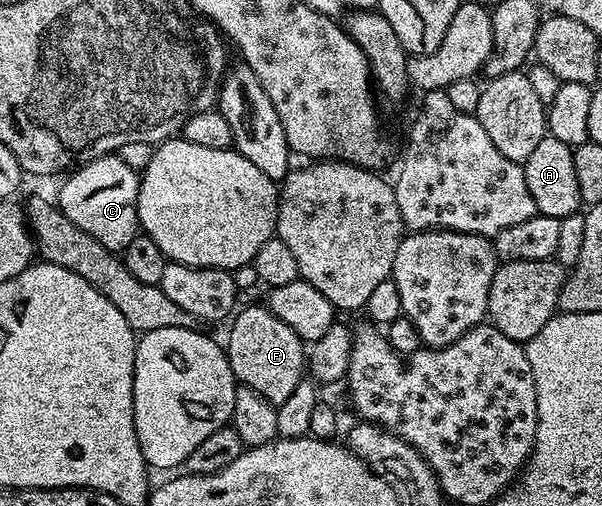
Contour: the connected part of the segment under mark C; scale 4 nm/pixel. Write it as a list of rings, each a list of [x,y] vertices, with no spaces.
[[[111,153],[78,165],[69,176],[61,186],[61,195],[55,198],[56,205],[61,207],[75,228],[83,228],[87,236],[95,236],[103,248],[124,252],[127,244],[131,244],[139,233],[137,197],[141,180],[138,171],[133,171],[121,156]]]

